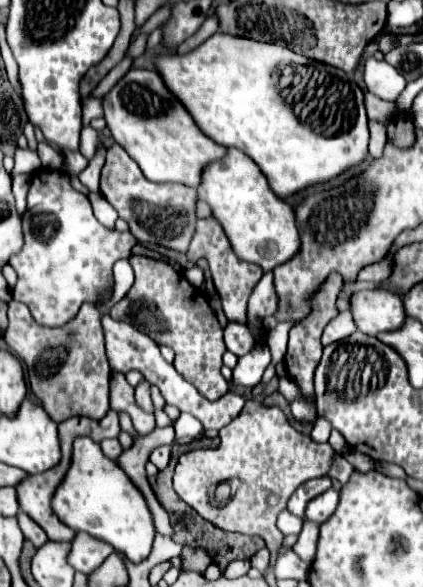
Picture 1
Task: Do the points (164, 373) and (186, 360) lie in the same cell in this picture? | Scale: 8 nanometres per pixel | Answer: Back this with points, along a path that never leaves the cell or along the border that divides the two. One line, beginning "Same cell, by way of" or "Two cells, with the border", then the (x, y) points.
Two cells, with the border (174, 363), (175, 370), (187, 382), (193, 384), (205, 398), (219, 399), (222, 395), (226, 394), (228, 389)

